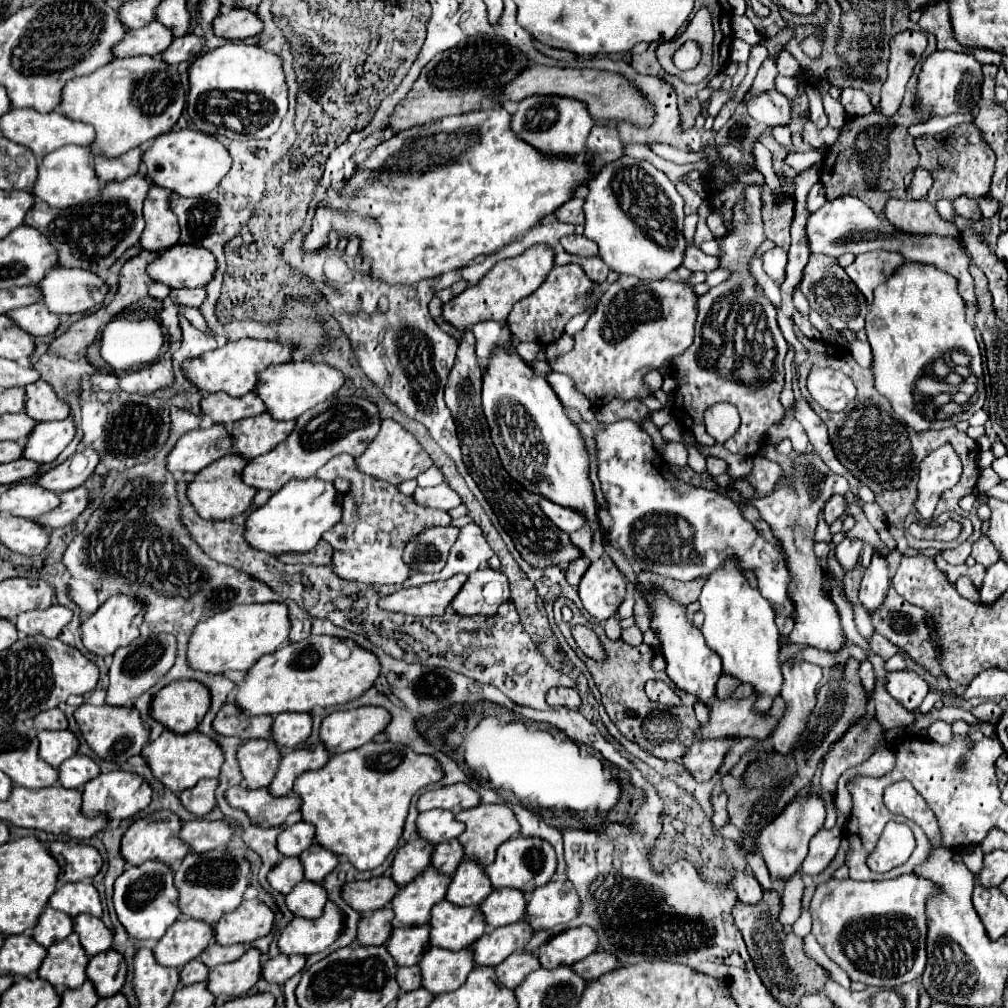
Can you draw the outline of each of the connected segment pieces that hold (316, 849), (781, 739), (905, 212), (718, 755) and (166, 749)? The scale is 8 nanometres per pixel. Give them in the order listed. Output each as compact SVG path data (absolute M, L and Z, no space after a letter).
M310 845L310 849L300 855L300 859L304 865L304 877L314 883L322 883L324 877L338 865L338 857L322 849L322 845Z
M804 661L784 663L782 665L782 677L784 677L784 683L782 683L780 695L784 697L788 709L786 709L786 715L780 721L780 725L774 729L774 733L763 740L763 746L772 745L780 753L790 753L790 751L794 751L794 747L798 747L798 741L800 741L800 735L802 735L804 725L808 721L808 715L814 709L814 703L816 703L814 695L816 695L818 683L822 679L822 667L810 665L810 663L804 663Z
M888 199L884 217L898 229L908 233L938 233L938 235L958 235L952 221L944 221L936 207L926 199Z
M728 737L728 739L702 739L696 741L690 747L690 753L686 753L684 767L694 775L696 781L706 781L716 775L720 769L726 753L738 743L738 739Z
M164 731L156 741L148 743L142 749L142 755L148 759L148 765L154 773L154 777L160 779L164 783L164 787L168 787L174 793L194 787L204 777L218 777L220 769L224 765L222 747L214 739L210 739L208 735L204 735L200 731L190 731L184 735Z

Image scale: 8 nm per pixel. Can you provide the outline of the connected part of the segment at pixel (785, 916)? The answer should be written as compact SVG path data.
M796 871L784 881L782 891L782 911L780 911L780 923L782 925L794 925L794 921L800 917L800 899L802 899L802 871Z

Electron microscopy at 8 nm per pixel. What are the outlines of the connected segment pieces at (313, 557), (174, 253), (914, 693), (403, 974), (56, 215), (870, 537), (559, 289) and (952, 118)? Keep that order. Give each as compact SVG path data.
M324 539L322 541L318 541L318 545L310 551L310 553L284 553L282 557L278 555L278 559L282 559L284 563L306 563L306 565L330 565L332 563L332 553L334 553L334 549L332 549L332 545L330 543L326 543Z
M176 243L152 261L148 273L168 287L206 287L216 271L216 257L200 245Z
M896 671L886 675L886 691L908 711L914 711L928 695L928 683L914 671Z
M414 965L414 967L400 967L398 969L398 985L400 985L402 991L412 991L412 989L422 987L422 975L420 975L418 965Z
M136 173L124 181L106 183L100 197L82 205L54 209L44 201L38 201L26 215L26 225L40 229L46 237L50 237L50 241L54 241L54 245L58 245L60 267L80 267L94 273L104 273L128 247L138 243L144 229L142 203L150 187L152 183L148 177L144 173Z
M846 493L846 499L850 501L850 505L848 505L846 513L848 513L848 515L852 515L852 517L856 519L856 527L854 527L854 529L850 529L850 531L846 531L844 535L846 535L846 537L862 539L864 543L872 545L872 549L874 549L878 555L882 555L884 559L888 559L890 551L882 545L882 541L880 541L880 537L878 537L876 529L866 521L866 517L864 517L862 509L860 509L860 507L856 507L856 503L854 503L854 499L852 499L852 493Z
M568 263L566 267L554 267L546 281L528 297L520 299L512 313L508 315L508 329L512 333L514 343L520 341L534 341L542 347L554 343L562 333L564 325L574 317L584 313L586 309L592 309L598 305L606 291L604 283L594 283L586 277L586 273L576 263Z
M968 113L968 115L946 115L946 117L932 117L926 125L914 125L910 129L912 135L920 137L920 135L936 135L936 133L942 133L944 129L950 129L958 123L966 123L966 121L974 121L974 117Z

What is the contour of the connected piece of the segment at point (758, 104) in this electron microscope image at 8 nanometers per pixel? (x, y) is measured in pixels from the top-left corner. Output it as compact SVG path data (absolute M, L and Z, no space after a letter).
M770 89L770 93L748 101L748 115L768 127L784 127L790 123L790 101L776 89Z

